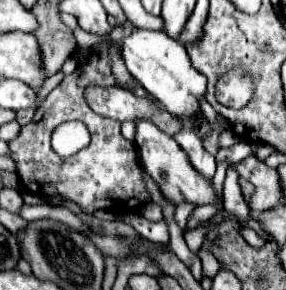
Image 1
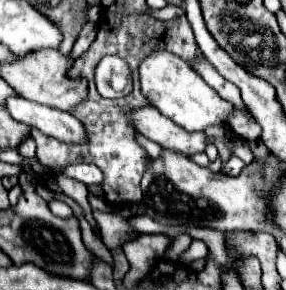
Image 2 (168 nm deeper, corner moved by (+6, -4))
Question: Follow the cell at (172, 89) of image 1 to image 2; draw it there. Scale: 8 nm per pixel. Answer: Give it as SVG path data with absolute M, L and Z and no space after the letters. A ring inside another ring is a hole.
M153 51L139 63L139 83L141 93L145 99L159 109L165 117L175 121L187 131L203 131L209 125L223 125L225 117L231 113L233 105L217 95L215 89L211 89L197 71L191 69L187 61L181 61L181 57L169 53L169 51Z

